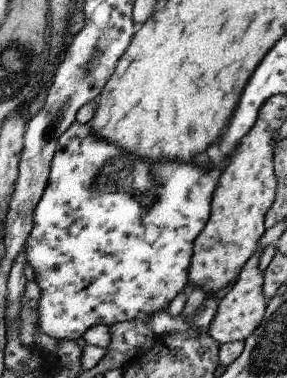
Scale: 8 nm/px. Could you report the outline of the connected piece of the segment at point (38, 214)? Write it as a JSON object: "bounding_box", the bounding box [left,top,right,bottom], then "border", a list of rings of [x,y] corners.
{"bounding_box":[25,121,224,341],"border":[[[74,121],[64,134],[57,140],[56,152],[51,160],[51,169],[48,182],[38,204],[33,212],[33,227],[25,244],[27,262],[35,272],[35,281],[41,290],[41,299],[38,307],[40,332],[46,333],[52,339],[60,341],[74,341],[93,326],[112,326],[126,321],[142,321],[150,324],[154,313],[168,310],[168,306],[180,292],[189,289],[189,266],[194,252],[193,244],[196,237],[206,226],[211,213],[211,200],[219,183],[220,175],[224,169],[211,162],[208,168],[202,168],[194,162],[150,162],[136,158],[134,154],[126,154],[113,142],[104,141],[92,132],[91,124],[82,124]]]}

